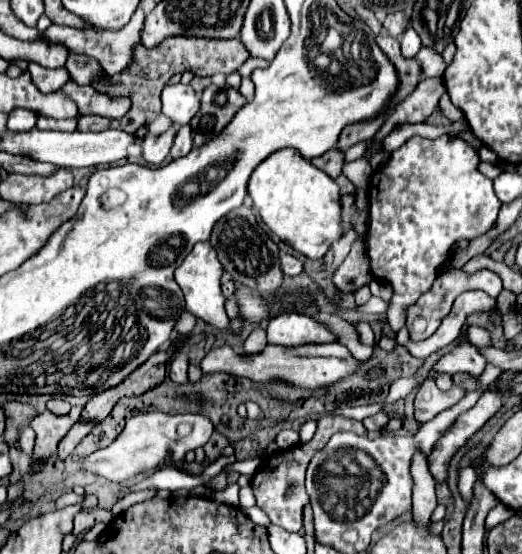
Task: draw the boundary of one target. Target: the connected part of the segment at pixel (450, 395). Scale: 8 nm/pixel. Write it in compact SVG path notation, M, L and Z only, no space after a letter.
M430 370L428 372L428 378L420 386L420 390L416 394L416 400L414 400L414 418L420 424L432 420L442 410L452 408L466 394L466 390L460 388L460 386L452 386L450 390L442 392L442 390L438 390L438 386L436 386L434 380L436 380L436 372Z

